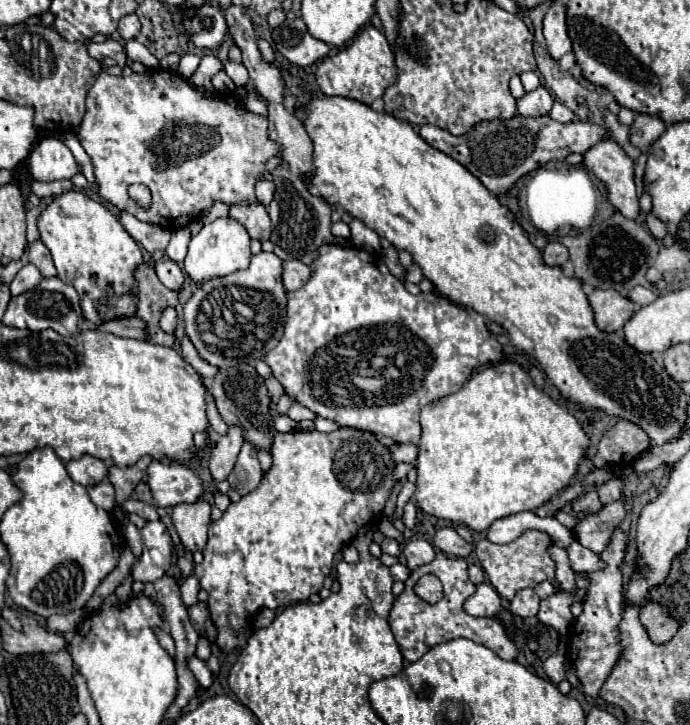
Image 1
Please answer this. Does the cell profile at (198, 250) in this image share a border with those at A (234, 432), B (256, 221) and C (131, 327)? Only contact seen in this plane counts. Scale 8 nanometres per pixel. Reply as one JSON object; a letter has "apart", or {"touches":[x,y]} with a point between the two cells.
{"A":"apart","B":{"touches":[241,223]},"C":"apart"}

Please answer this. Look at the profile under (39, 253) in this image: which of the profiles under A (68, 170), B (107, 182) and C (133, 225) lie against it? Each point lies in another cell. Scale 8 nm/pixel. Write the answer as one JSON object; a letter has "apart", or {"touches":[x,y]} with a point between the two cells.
{"A":"apart","B":"apart","C":"apart"}

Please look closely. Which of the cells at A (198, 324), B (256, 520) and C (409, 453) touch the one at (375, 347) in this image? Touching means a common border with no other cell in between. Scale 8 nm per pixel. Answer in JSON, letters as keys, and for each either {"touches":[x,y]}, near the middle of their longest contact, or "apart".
{"A":{"touches":[283,327]},"B":{"touches":[361,430]},"C":{"touches":[406,443]}}

